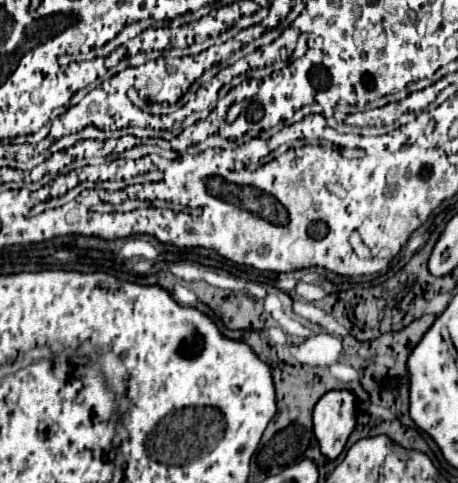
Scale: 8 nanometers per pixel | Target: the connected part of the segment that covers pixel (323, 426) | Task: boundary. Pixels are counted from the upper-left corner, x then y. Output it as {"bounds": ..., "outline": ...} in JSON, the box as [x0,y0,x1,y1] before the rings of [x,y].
{"bounds":[314,390,356,460],"outline":[[[332,390],[314,406],[314,436],[328,460],[336,460],[346,446],[356,424],[354,408],[354,394],[348,390]]]}

